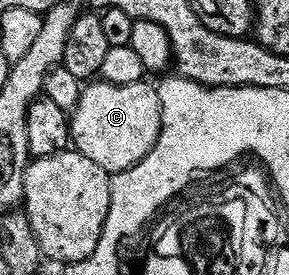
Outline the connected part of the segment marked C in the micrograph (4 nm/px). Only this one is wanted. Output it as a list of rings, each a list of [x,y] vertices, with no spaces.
[[[92,81],[87,84],[80,92],[80,100],[76,106],[76,110],[71,112],[70,122],[72,124],[72,142],[71,146],[75,150],[82,153],[82,157],[90,157],[90,161],[94,161],[94,165],[102,165],[102,169],[106,169],[108,174],[113,176],[122,173],[126,169],[130,169],[134,165],[138,165],[138,161],[142,161],[154,149],[154,145],[160,136],[162,127],[162,107],[160,105],[160,92],[155,86],[151,87],[151,82],[145,81],[135,83],[134,85],[110,85],[103,81]]]

